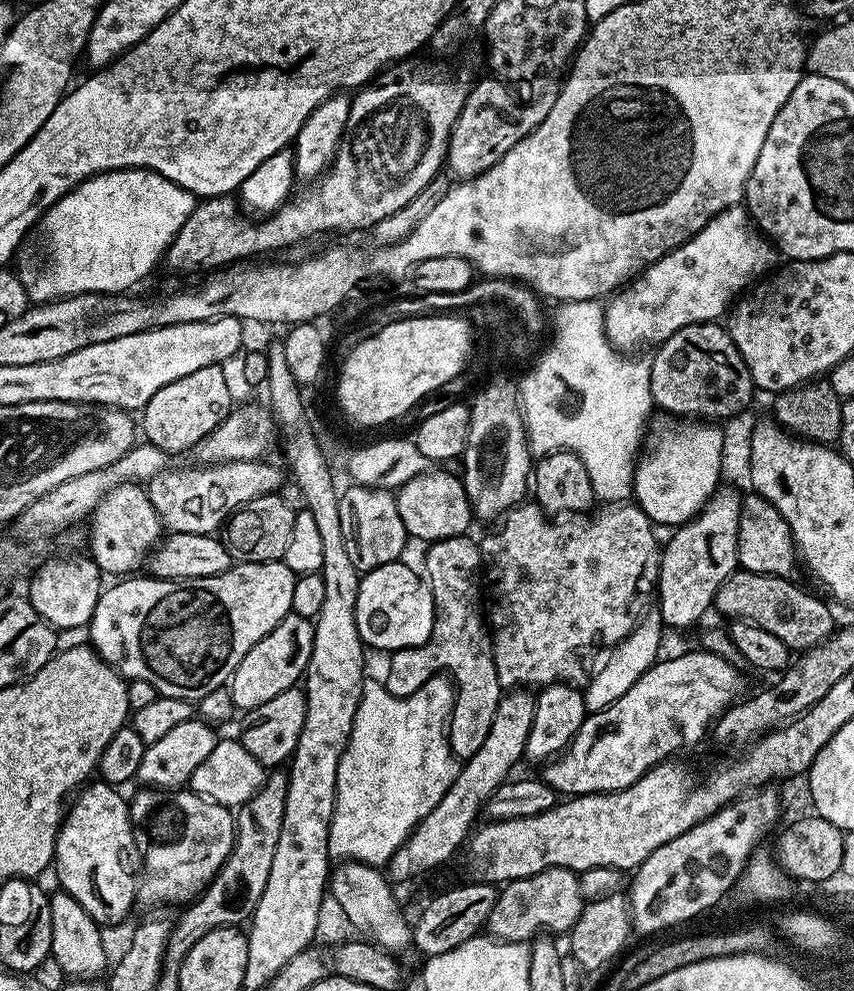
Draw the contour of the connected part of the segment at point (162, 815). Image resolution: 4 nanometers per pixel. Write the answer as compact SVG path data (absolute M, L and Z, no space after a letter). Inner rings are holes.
M147 786L139 789L141 792L136 797L131 797L130 807L132 809L132 829L136 832L136 844L139 845L142 853L142 875L138 880L136 890L136 899L139 907L144 908L160 908L163 904L180 904L179 906L187 905L189 902L196 899L201 892L207 888L208 884L218 875L220 868L226 862L229 855L232 853L232 848L236 845L236 818L235 815L221 804L215 804L213 800L206 800L191 790L165 790L163 788L150 788Z

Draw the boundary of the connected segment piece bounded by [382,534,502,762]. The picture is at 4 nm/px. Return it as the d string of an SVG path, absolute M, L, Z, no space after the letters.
M471 535L455 536L454 538L442 538L441 540L433 540L427 545L428 553L424 556L424 568L422 567L423 575L428 581L432 597L434 598L434 626L432 633L426 644L420 644L416 648L399 648L398 651L391 653L387 657L388 673L382 676L384 689L395 696L409 696L417 692L431 676L437 674L447 674L453 685L456 693L456 700L452 703L452 717L448 719L448 741L452 747L453 754L456 759L463 762L474 758L474 754L478 754L478 750L482 750L482 742L486 742L486 734L490 734L490 726L494 723L494 710L498 710L498 702L502 695L502 689L498 682L498 670L494 666L494 650L492 649L492 634L489 625L486 623L486 612L482 607L482 565L480 562L480 545L474 539L471 540Z

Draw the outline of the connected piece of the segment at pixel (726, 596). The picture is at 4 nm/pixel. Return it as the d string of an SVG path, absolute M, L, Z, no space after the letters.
M737 570L722 582L714 601L715 611L732 620L746 620L770 630L770 634L782 638L789 650L813 648L831 636L838 627L832 612L816 596L799 588L788 576L758 574Z

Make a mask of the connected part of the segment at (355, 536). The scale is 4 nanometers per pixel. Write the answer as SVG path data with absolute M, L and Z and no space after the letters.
M356 484L340 492L338 519L342 521L342 542L346 542L348 557L361 572L369 572L378 566L395 564L401 559L404 547L410 544L406 526L398 514L396 497L387 488L367 488Z

